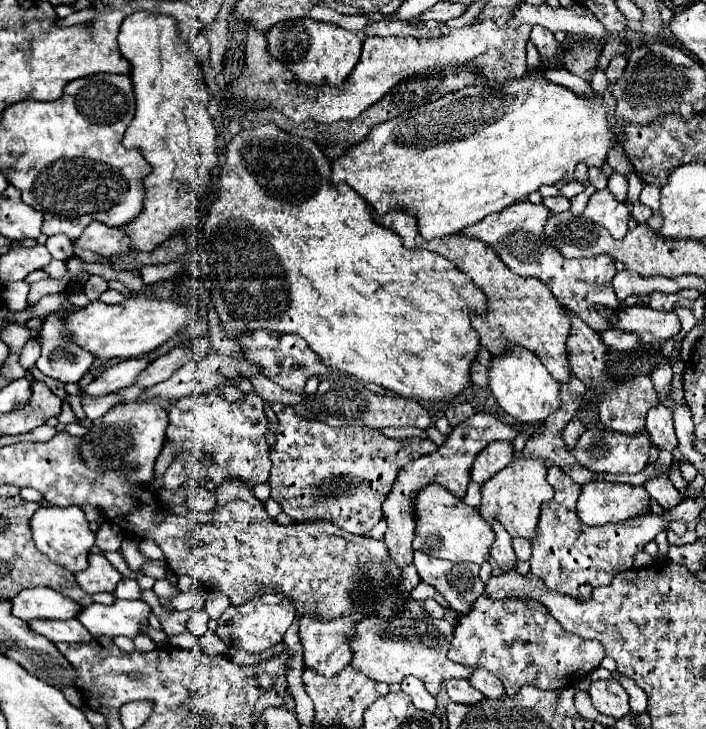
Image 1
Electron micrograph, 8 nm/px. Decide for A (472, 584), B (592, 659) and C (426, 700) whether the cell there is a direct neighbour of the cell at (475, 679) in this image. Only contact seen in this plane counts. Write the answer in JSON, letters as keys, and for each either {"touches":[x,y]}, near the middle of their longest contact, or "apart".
{"A":"apart","B":{"touches":[494,674]},"C":"apart"}

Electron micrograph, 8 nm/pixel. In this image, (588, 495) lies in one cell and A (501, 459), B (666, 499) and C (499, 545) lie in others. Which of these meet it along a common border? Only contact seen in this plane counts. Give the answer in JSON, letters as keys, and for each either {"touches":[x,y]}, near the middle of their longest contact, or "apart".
{"A":"apart","B":{"touches":[647,491]},"C":"apart"}

